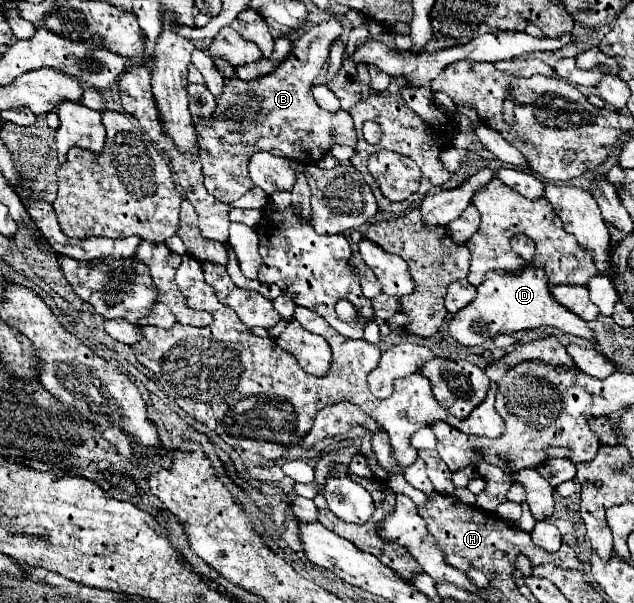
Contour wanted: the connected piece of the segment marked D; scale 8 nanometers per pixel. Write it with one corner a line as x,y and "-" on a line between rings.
525,266
525,270
511,274
501,270
491,270
483,276
483,282
477,286
475,300
459,310
453,320
449,322
451,336
463,346
479,346
487,338
495,338
499,334
513,334
523,330
537,330
541,326
551,326
567,334
591,338
593,332
589,330
587,322
581,320
577,314
555,302
549,282
543,268

